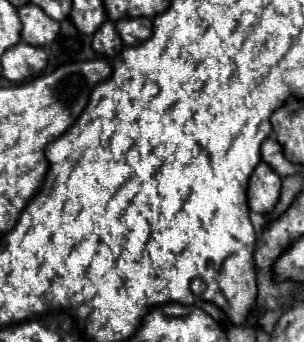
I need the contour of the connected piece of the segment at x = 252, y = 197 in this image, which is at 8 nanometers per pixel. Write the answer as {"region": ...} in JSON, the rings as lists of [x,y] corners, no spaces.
{"region":[[[259,162],[249,178],[247,188],[247,200],[251,212],[269,214],[279,200],[279,192],[281,192],[281,176],[277,176],[277,172],[269,168],[269,164]]]}

